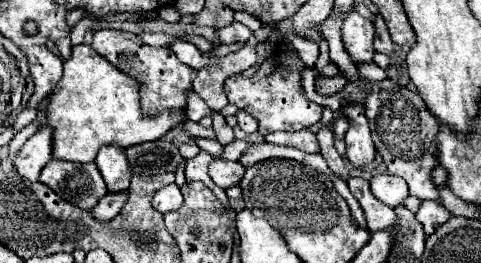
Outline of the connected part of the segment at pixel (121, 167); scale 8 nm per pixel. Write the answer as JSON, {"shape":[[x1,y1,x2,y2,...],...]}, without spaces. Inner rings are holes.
{"shape":[[116,146,100,148,100,152,98,152,94,162,96,162,106,186,108,186,108,192,118,194,118,192,128,190,132,172,128,168,124,148,116,148]]}

